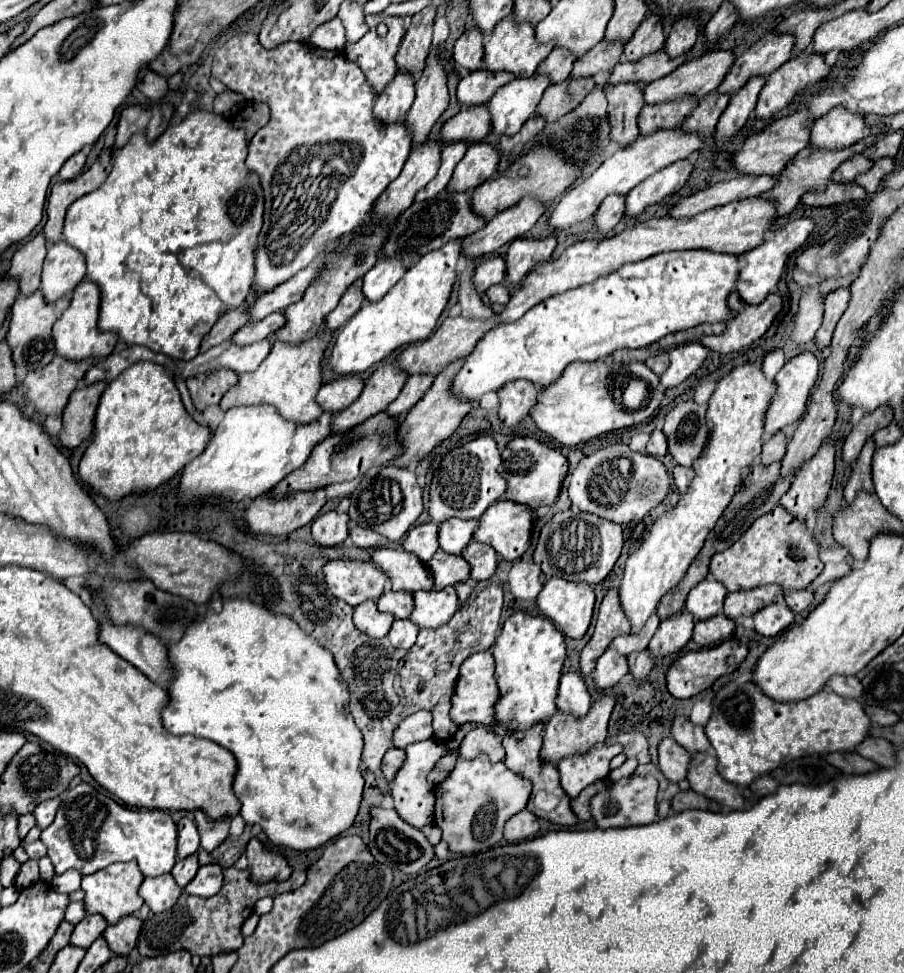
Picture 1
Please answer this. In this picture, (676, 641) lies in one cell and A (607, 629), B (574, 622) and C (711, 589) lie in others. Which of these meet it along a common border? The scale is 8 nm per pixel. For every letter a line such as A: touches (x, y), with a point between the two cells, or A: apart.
A: apart
B: apart
C: touches (690, 613)

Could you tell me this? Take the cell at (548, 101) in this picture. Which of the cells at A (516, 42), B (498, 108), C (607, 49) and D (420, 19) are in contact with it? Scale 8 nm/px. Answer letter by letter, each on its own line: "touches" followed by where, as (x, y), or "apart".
A: apart
B: touches (541, 98)
C: touches (583, 76)
D: apart

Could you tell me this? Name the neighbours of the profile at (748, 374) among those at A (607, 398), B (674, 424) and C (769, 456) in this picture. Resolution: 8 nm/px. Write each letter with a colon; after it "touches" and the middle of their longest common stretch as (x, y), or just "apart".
A: apart
B: touches (707, 436)
C: touches (761, 448)

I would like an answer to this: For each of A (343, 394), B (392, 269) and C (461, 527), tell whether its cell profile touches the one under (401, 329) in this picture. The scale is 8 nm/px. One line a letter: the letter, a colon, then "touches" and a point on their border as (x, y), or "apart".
A: touches (350, 374)
B: touches (389, 288)
C: apart

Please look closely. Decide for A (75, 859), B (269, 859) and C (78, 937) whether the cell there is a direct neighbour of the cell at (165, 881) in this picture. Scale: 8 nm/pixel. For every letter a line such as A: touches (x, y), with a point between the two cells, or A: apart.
A: touches (157, 875)
B: apart
C: apart

